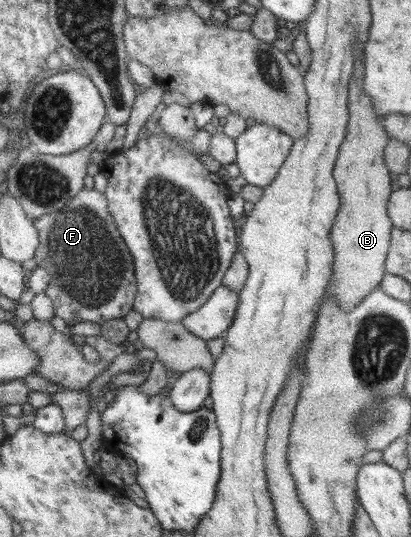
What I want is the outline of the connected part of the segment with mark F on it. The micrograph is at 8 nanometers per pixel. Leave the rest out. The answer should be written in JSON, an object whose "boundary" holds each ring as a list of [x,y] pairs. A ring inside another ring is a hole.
{"boundary":[[[82,189],[60,211],[34,219],[33,225],[40,239],[34,260],[37,266],[45,268],[51,276],[43,293],[53,300],[56,316],[70,326],[78,322],[94,322],[101,325],[105,320],[123,318],[133,309],[137,293],[134,262],[120,232],[116,230],[104,193],[96,189]]]}

